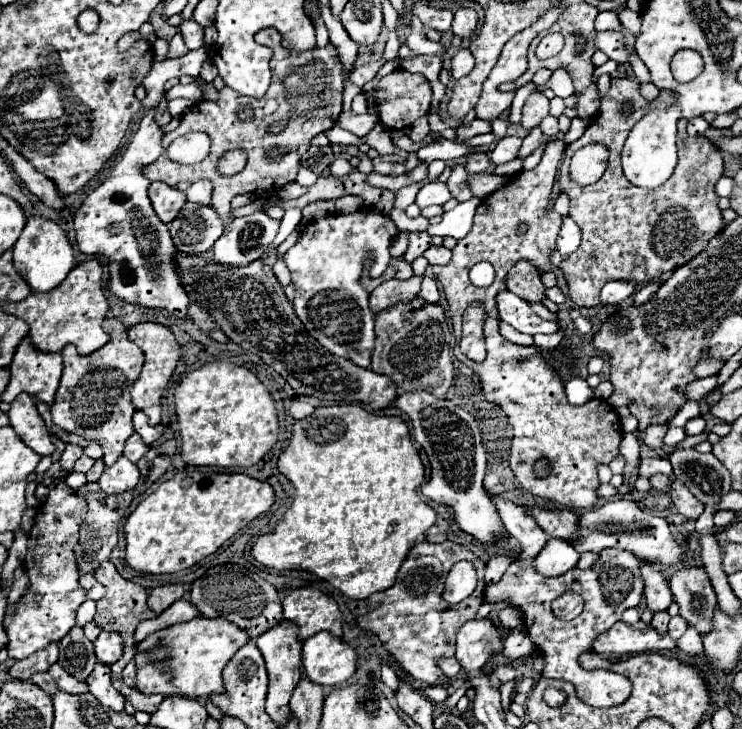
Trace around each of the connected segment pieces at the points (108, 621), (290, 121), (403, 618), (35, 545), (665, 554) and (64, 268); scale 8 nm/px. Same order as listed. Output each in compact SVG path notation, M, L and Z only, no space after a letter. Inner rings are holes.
M104 560L100 562L100 566L96 568L94 572L96 580L102 582L106 586L106 596L102 600L98 600L98 610L96 610L96 616L94 616L94 622L102 628L102 630L110 630L110 632L120 632L122 638L124 638L124 656L120 662L112 664L112 684L114 688L120 688L122 686L122 670L124 666L128 664L128 660L134 656L134 640L132 640L132 634L134 634L134 626L144 620L144 618L154 618L156 614L148 608L146 604L146 598L148 598L148 590L132 580L126 580L120 576L120 572L116 570L116 566L110 562L110 560Z
M326 44L324 48L312 48L308 52L286 52L284 48L274 50L274 56L270 60L272 68L272 82L262 98L242 98L234 94L228 86L220 90L220 98L216 102L198 102L182 116L180 126L162 138L162 148L168 148L168 144L188 132L200 130L206 132L212 140L210 154L194 164L194 166L182 166L178 162L170 162L168 156L160 156L156 162L148 164L142 174L148 180L162 180L168 186L176 186L178 182L196 182L200 178L208 178L214 184L212 190L212 202L210 206L216 210L224 226L230 226L230 202L238 194L246 192L266 192L274 194L284 184L294 182L298 174L298 162L300 158L296 154L284 154L282 158L270 158L270 152L274 148L290 148L294 150L300 144L310 144L310 140L332 128L338 120L338 114L342 112L342 82L346 80L344 66L338 58L338 50L332 44ZM230 150L244 150L248 160L242 172L234 176L222 176L216 168L218 160L230 152Z
M416 542L410 550L406 562L398 570L398 578L392 588L388 588L384 594L384 602L380 608L368 612L366 616L358 618L358 624L362 630L374 632L380 636L386 650L394 656L394 660L416 680L424 682L426 686L444 686L448 682L446 674L438 668L440 658L454 656L456 650L456 630L460 620L460 614L456 610L444 608L442 588L446 574L458 560L472 560L480 574L480 590L476 590L472 596L468 596L464 602L484 602L484 560L472 554L466 546L456 542L442 542L442 544L430 544L430 542Z
M58 482L40 506L34 526L28 536L28 552L24 556L24 570L30 578L28 592L20 598L12 618L6 618L4 628L8 634L10 658L22 660L46 648L52 640L60 640L76 624L76 610L88 598L86 590L78 584L78 566L74 546L78 544L78 530L86 518L86 500Z
M624 498L608 500L598 510L590 510L590 512L582 514L580 528L578 528L572 544L580 552L586 552L586 550L600 552L604 548L622 548L622 550L634 552L636 558L640 558L640 560L648 560L648 562L660 560L662 566L678 566L684 560L684 552L686 552L686 548L680 546L672 538L670 526L664 518L658 518L658 516L646 512L646 510L638 508L636 502L624 500Z
M30 216L18 242L14 244L14 268L30 284L30 288L38 292L48 292L56 288L74 266L74 250L66 238L66 232L52 220L46 220L42 216Z

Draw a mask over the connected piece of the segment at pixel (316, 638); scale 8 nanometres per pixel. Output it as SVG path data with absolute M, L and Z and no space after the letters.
M318 632L302 644L302 666L316 684L338 686L354 676L358 654L330 632Z

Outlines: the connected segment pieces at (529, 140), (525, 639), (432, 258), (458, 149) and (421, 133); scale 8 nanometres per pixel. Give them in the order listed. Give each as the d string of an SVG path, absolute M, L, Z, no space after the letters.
M538 126L534 130L528 130L528 134L524 136L524 144L522 144L522 150L520 150L520 158L526 158L528 154L532 154L538 146L544 146L550 142L550 136L546 136Z
M512 630L506 638L504 638L504 646L502 646L502 654L508 658L508 660L516 660L516 658L522 658L530 652L538 652L536 644L530 640L530 636L526 634L526 630Z
M430 246L426 252L424 252L426 260L434 266L434 264L448 264L450 258L452 258L452 252L446 248L446 246Z
M440 138L428 146L422 146L416 154L420 162L432 162L432 160L464 160L470 156L470 152L474 152L474 148L466 146L466 144L456 144L450 142L446 138Z
M420 116L420 118L408 128L408 136L410 136L414 142L420 142L428 132L430 132L430 124L428 124L426 116Z

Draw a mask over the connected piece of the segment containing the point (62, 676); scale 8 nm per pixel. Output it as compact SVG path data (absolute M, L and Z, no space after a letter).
M52 664L52 666L48 668L48 672L50 672L50 676L56 680L56 684L58 684L60 690L64 690L64 692L68 692L68 694L82 694L82 692L88 692L88 690L86 690L86 682L76 680L76 678L70 676L68 672L64 672L58 664Z

